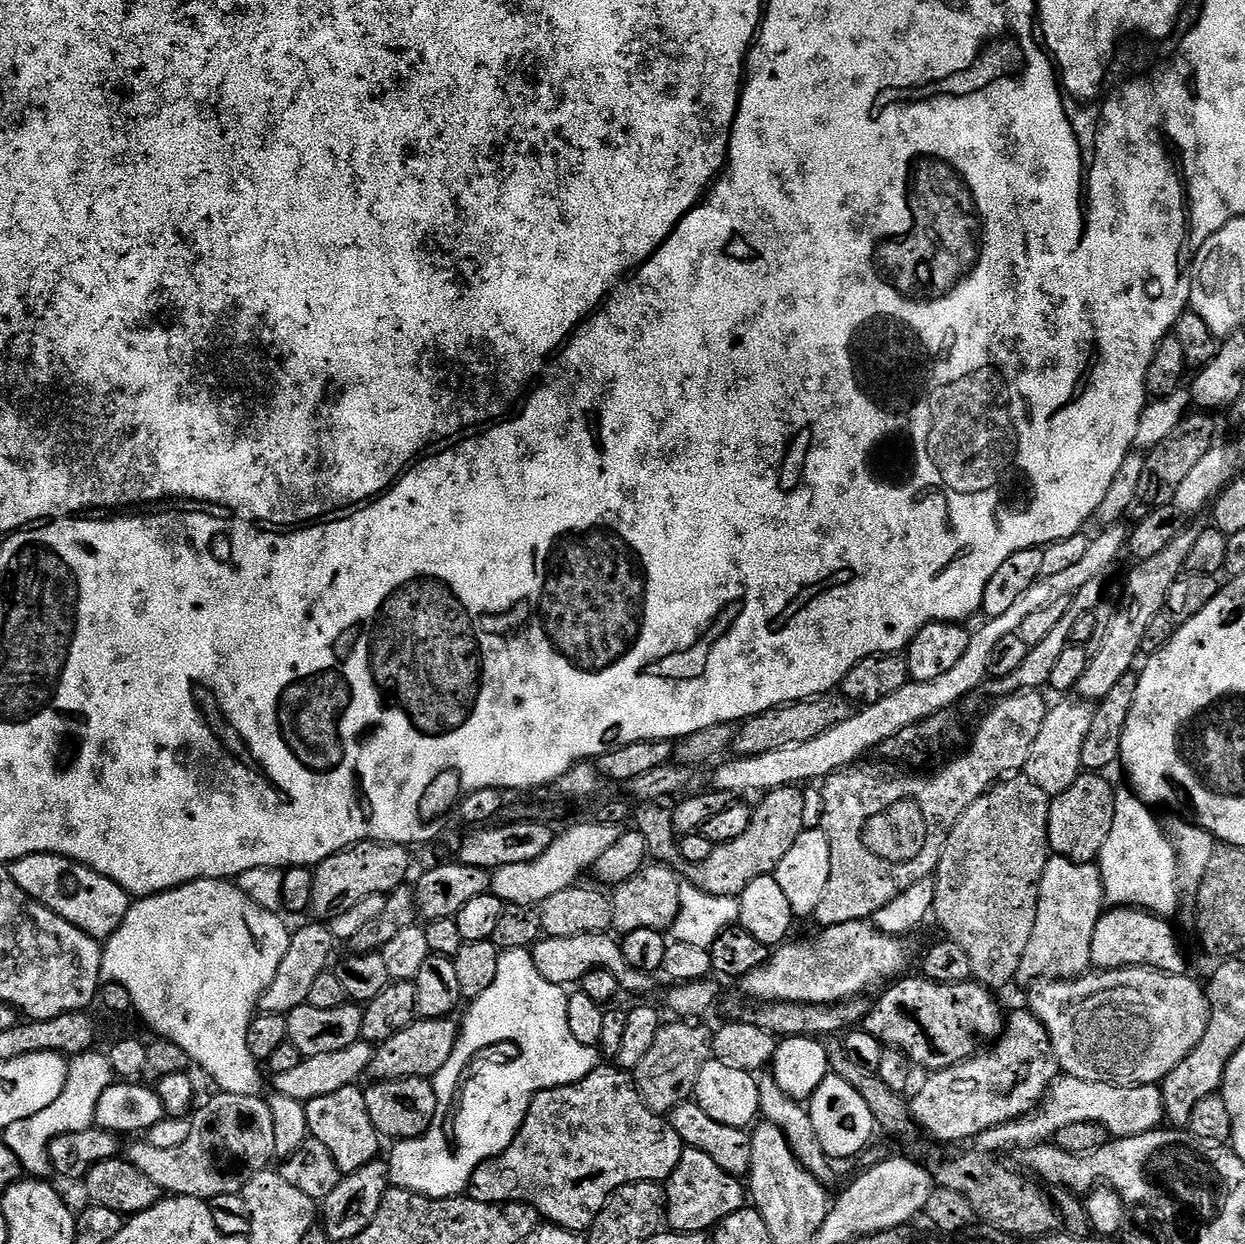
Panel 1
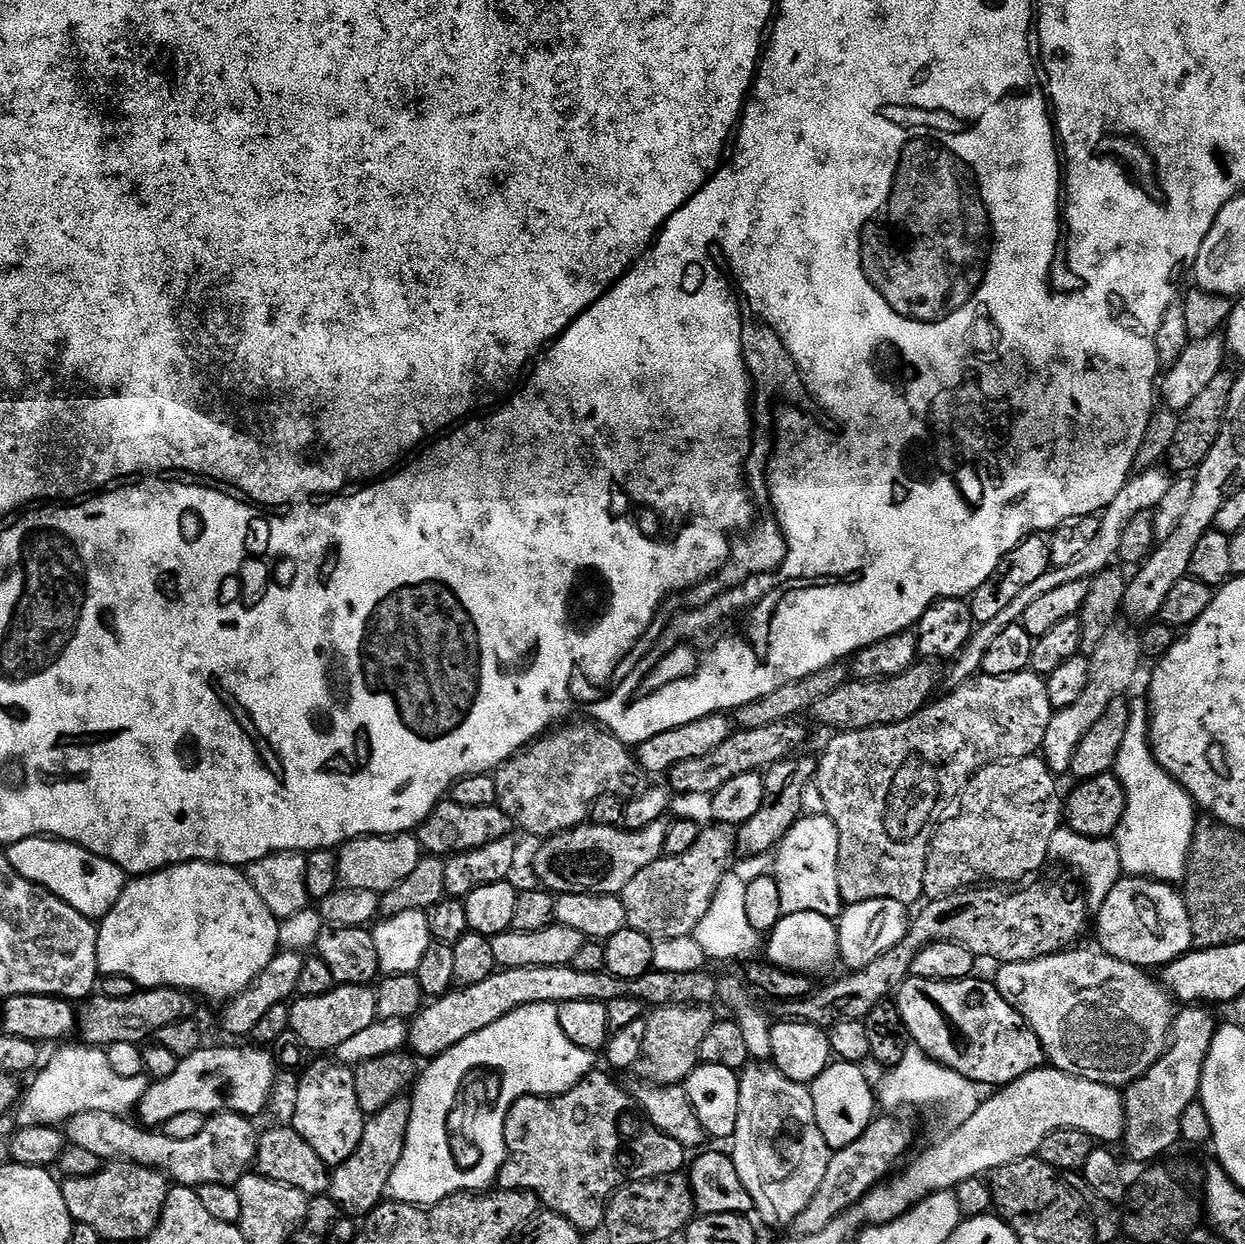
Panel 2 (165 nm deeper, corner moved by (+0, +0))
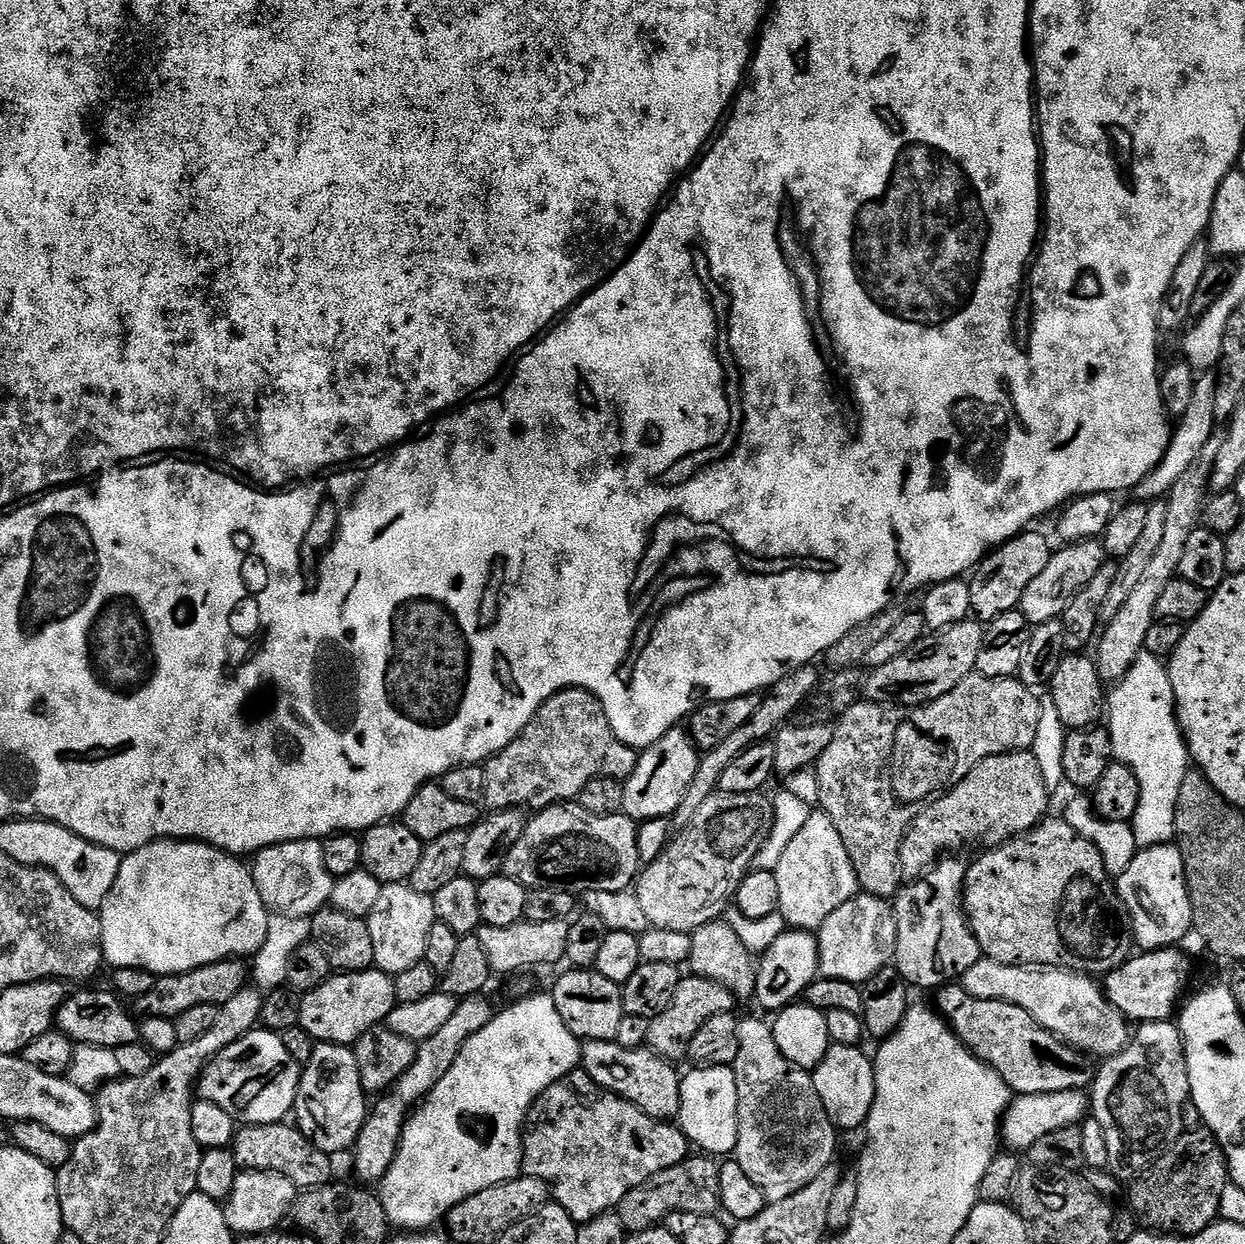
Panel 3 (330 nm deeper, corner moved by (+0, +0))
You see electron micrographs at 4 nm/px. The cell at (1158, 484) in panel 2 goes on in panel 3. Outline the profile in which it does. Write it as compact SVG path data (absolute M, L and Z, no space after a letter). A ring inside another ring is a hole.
M1204 374L1196 381L1194 399L1190 401L1186 414L1179 417L1178 423L1173 427L1172 440L1168 444L1162 462L1158 462L1158 466L1154 471L1134 489L1135 499L1140 502L1156 502L1167 497L1168 492L1174 486L1174 482L1178 482L1178 478L1182 478L1182 474L1186 474L1186 470L1190 470L1190 466L1194 466L1194 462L1198 462L1202 450L1208 444L1213 443L1215 436L1212 435L1216 432L1216 423L1218 423L1216 414L1216 376Z

